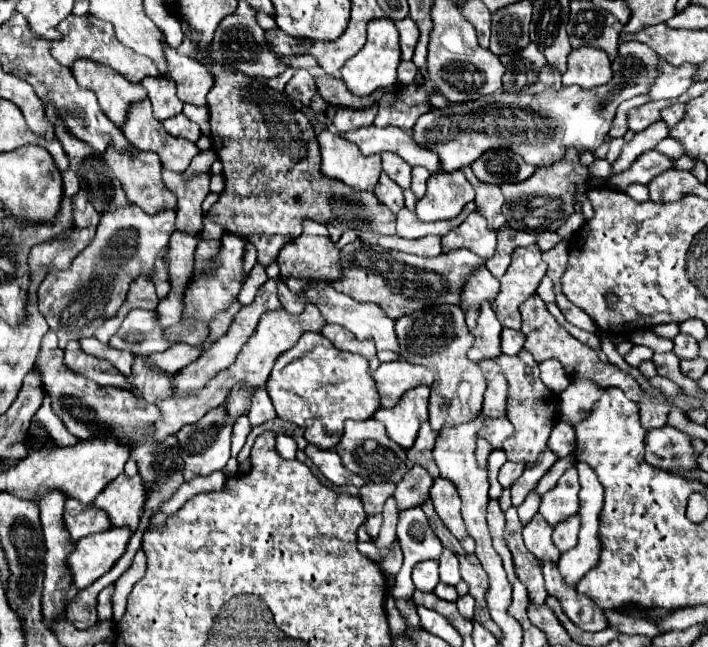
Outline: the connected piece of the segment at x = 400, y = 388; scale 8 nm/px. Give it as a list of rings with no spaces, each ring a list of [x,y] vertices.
[[[405,359],[393,363],[381,363],[379,369],[373,371],[371,375],[381,395],[381,407],[393,407],[405,391],[417,385],[433,383],[433,373],[427,367],[407,363]]]

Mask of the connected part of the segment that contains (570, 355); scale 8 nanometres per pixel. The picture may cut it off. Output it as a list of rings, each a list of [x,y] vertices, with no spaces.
[[[537,295],[529,297],[529,299],[519,307],[519,311],[521,311],[521,319],[523,319],[521,331],[523,331],[525,337],[527,337],[525,349],[533,355],[533,359],[535,359],[537,363],[541,363],[541,361],[545,361],[545,359],[551,359],[551,357],[553,357],[553,359],[559,359],[571,379],[593,379],[593,381],[595,381],[597,385],[601,385],[601,387],[621,387],[621,389],[625,391],[625,395],[629,395],[629,399],[633,399],[635,403],[639,403],[641,395],[645,395],[645,393],[641,391],[641,387],[637,385],[637,381],[635,381],[629,373],[621,371],[617,365],[603,363],[591,347],[587,347],[585,343],[581,343],[581,341],[577,341],[573,335],[569,335],[569,333],[553,319],[553,315],[547,311],[545,303],[543,303]]]

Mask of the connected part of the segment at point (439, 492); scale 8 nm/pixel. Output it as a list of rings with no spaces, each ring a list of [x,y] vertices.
[[[437,477],[431,487],[431,501],[433,501],[435,511],[441,517],[441,521],[461,541],[465,553],[473,553],[475,543],[469,537],[465,521],[461,517],[461,499],[459,499],[459,493],[457,493],[457,487],[453,485],[453,481]]]

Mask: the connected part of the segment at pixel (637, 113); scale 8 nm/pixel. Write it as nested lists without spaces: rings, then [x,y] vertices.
[[[651,101],[647,105],[641,105],[629,113],[629,129],[643,131],[649,125],[661,121],[661,109],[669,107],[675,101]]]

